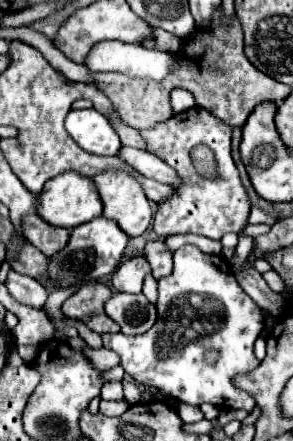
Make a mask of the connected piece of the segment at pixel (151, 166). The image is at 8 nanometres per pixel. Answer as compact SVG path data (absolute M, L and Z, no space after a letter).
M123 146L121 148L121 158L131 164L137 172L141 172L143 176L147 178L153 178L157 182L163 182L171 188L181 188L181 178L179 174L169 166L165 164L163 160L159 160L155 154L149 154L145 150L139 150L139 148L129 148L129 146Z

